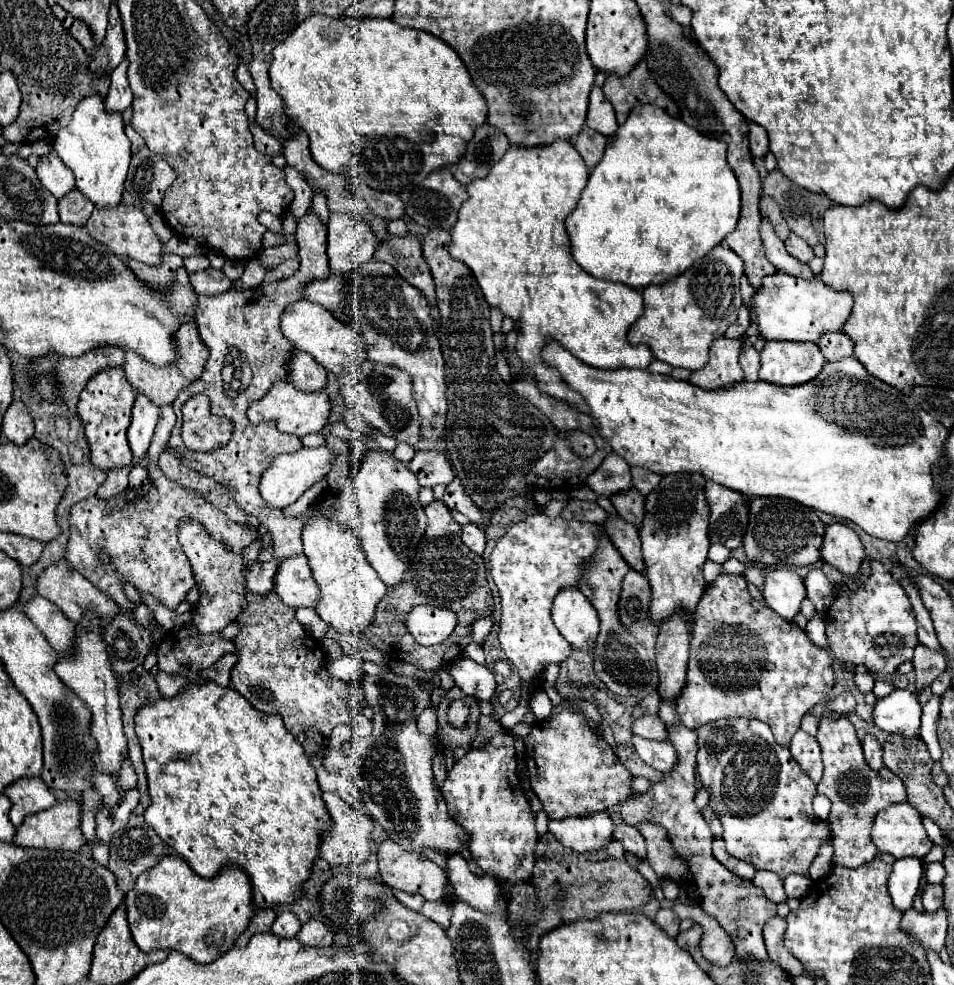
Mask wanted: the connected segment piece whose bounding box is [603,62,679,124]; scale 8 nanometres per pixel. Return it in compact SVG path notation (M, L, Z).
M641 62L627 76L607 74L603 92L605 92L605 98L613 104L619 124L625 122L629 110L639 102L667 108L667 112L671 112L671 116L675 116L675 112L679 112L679 108L675 106L675 100L671 100L671 96L659 88L659 84L653 80L647 64L641 64Z

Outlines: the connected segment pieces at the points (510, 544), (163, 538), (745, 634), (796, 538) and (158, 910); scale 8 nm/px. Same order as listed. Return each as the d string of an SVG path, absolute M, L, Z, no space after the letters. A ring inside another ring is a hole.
M527 514L521 522L513 524L495 544L489 566L501 596L501 626L497 638L507 660L519 672L519 698L529 698L529 688L533 688L533 682L543 676L549 664L563 662L571 654L571 646L553 626L551 602L561 586L577 586L581 564L591 558L595 548L595 524L547 518L541 514Z
M161 406L161 420L155 428L155 436L149 446L149 478L145 480L143 486L129 488L123 494L109 500L91 496L73 504L71 508L69 544L65 558L77 572L81 572L103 594L113 598L121 608L135 606L123 594L121 578L133 582L139 592L149 592L157 596L169 610L175 610L185 600L187 592L195 586L189 560L177 542L177 522L181 518L187 516L203 522L203 526L213 538L229 544L237 554L241 554L241 550L257 538L257 534L251 532L247 524L231 522L203 496L185 490L177 482L171 482L163 476L163 472L157 466L157 458L161 454L161 448L167 446L173 426L175 426L173 408ZM99 548L103 548L111 556L109 564L103 564L99 560L97 556Z
M743 576L715 578L693 618L687 684L677 698L679 720L697 730L721 718L757 718L771 726L779 744L789 746L805 712L823 702L835 684L831 656L795 622L779 618L769 606L759 606L749 596Z
M753 498L749 500L749 522L743 536L743 548L749 562L811 566L821 560L821 542L825 524L815 510L787 498Z
M168 855L137 878L125 896L125 908L133 940L141 950L177 950L197 964L209 964L221 958L247 928L253 916L251 880L235 864L221 868L213 878L201 878L182 857Z

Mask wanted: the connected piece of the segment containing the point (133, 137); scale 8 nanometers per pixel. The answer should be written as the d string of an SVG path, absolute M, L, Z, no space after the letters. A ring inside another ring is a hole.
M127 124L127 126L125 126L125 134L127 134L127 138L131 140L131 148L133 148L133 152L139 152L139 150L145 146L143 136L139 136L131 124Z

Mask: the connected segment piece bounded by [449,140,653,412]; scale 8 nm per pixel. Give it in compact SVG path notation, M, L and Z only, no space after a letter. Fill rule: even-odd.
M557 140L545 146L515 146L511 144L505 156L491 166L485 178L473 178L467 184L469 198L459 208L459 218L451 230L451 256L461 260L475 274L483 296L505 316L513 318L519 324L517 354L525 366L531 368L531 376L541 384L539 388L555 398L561 398L575 406L581 412L587 412L587 406L580 394L573 392L556 370L545 366L539 358L539 352L547 338L557 340L565 350L575 358L595 368L615 370L615 368L647 368L651 364L651 352L641 346L631 346L627 342L629 326L643 314L643 296L641 290L627 284L613 284L597 280L587 274L571 254L569 234L565 230L565 218L575 208L579 194L589 178L589 170L567 140Z

